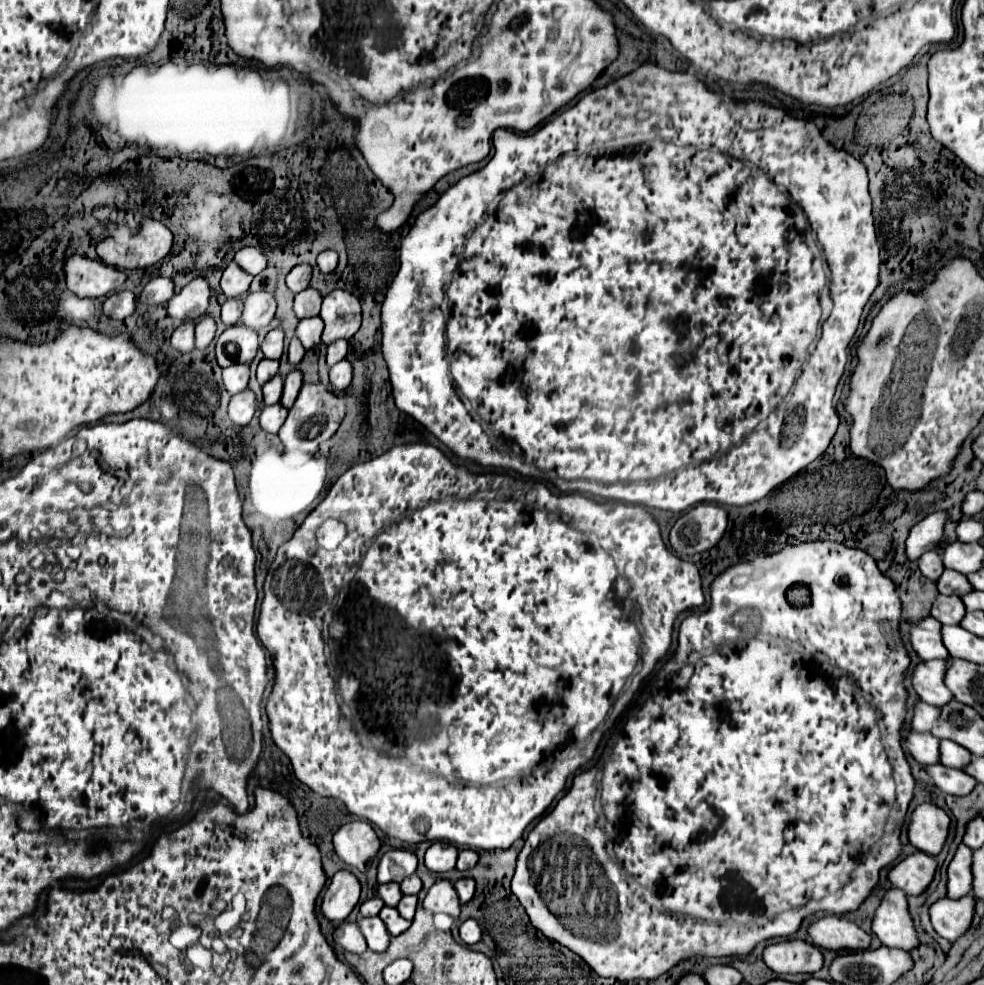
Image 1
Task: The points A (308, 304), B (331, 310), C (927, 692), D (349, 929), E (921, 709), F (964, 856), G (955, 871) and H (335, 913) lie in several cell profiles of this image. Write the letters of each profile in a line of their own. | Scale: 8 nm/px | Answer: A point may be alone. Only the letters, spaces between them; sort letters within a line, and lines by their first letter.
A
B
C
D
E
F G
H

